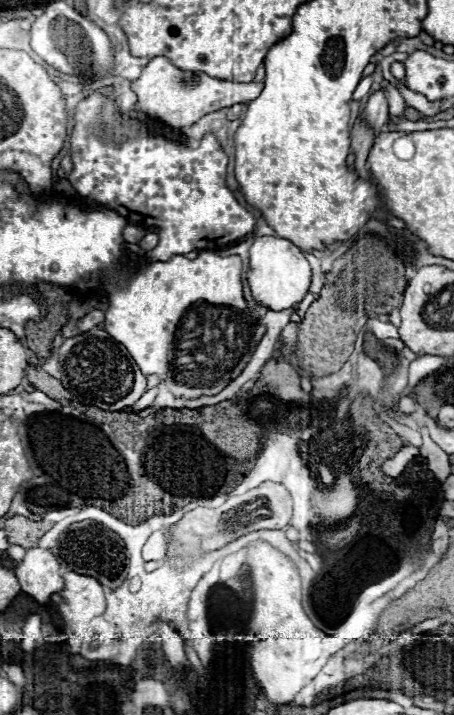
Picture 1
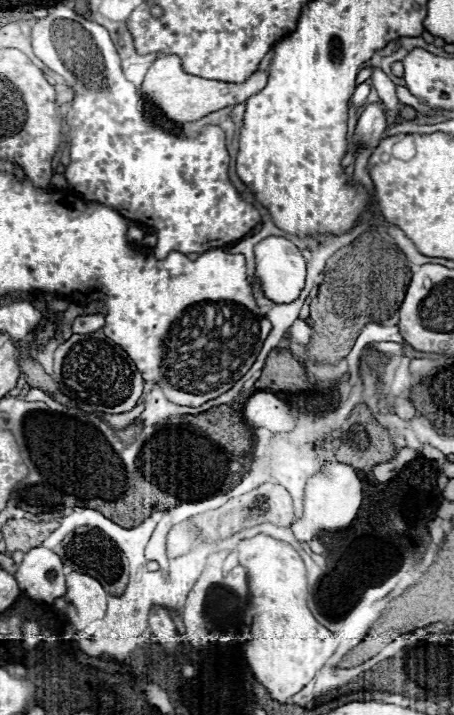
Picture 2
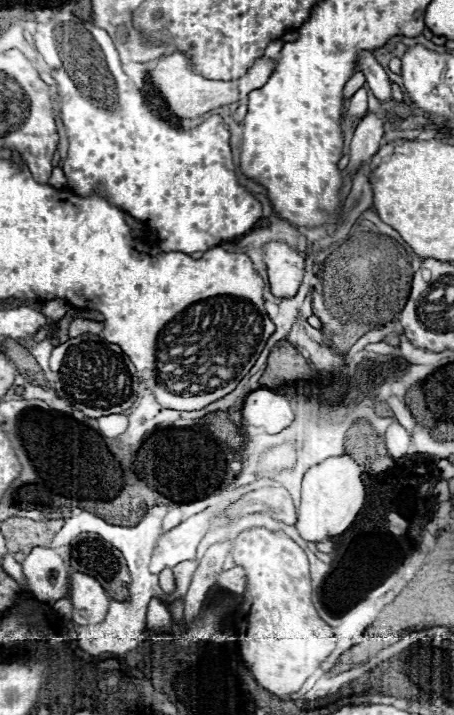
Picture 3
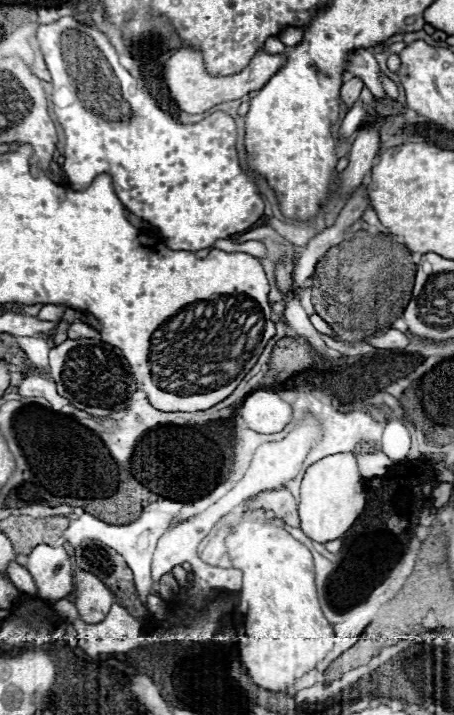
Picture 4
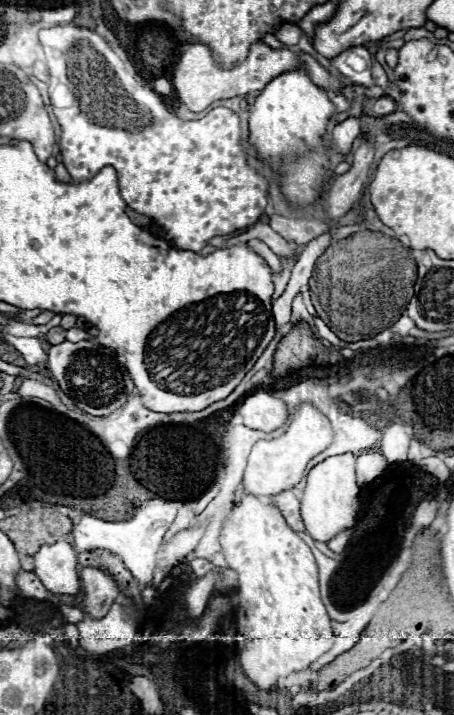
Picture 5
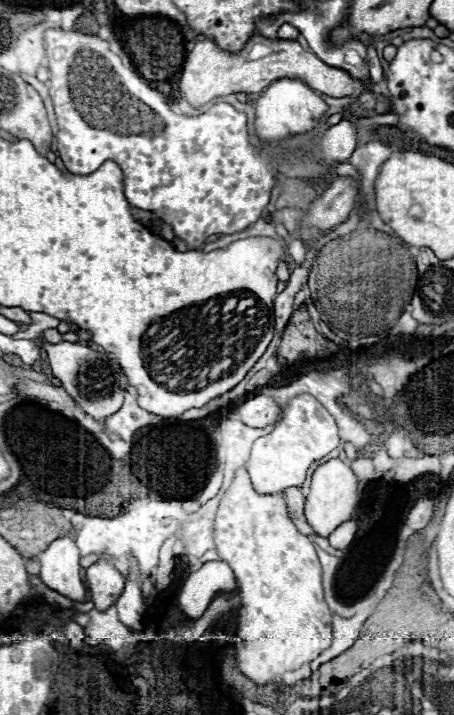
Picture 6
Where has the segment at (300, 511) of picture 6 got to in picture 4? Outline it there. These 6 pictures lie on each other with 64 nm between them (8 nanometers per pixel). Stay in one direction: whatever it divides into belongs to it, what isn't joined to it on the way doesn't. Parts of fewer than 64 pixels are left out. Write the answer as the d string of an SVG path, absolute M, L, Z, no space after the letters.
M272 490L272 492L262 492L254 498L250 498L252 508L264 508L272 510L278 518L282 518L288 526L298 528L300 518L298 518L298 502L288 490Z

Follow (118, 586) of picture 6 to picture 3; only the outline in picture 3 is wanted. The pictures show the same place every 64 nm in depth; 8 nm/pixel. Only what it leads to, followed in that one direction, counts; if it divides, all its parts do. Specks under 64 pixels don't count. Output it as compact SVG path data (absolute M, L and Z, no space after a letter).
M74 572L70 574L70 600L74 604L72 620L80 626L90 626L104 620L112 598L98 580L82 572Z

